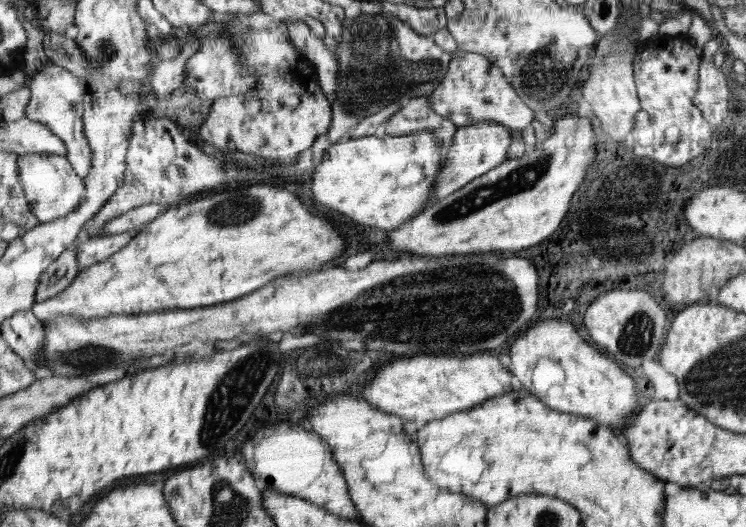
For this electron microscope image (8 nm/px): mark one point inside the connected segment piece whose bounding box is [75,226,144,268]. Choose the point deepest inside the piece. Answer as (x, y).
(98, 249)

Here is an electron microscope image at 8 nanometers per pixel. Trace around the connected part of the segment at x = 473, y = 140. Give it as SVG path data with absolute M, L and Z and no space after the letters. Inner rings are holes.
M478 121L474 125L459 127L455 133L455 142L452 142L451 148L444 154L443 170L436 178L429 204L434 205L434 202L450 196L475 178L482 177L491 169L502 165L508 158L508 148L512 138L512 130L498 121Z

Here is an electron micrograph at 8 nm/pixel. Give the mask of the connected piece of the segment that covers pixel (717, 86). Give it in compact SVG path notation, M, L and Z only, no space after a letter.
M714 36L714 40L706 44L706 50L710 48L712 52L704 54L700 62L698 72L698 90L693 98L693 103L700 109L702 116L708 124L712 125L712 130L725 125L728 121L728 96L730 90L726 83L726 75L722 69L714 63L714 54L720 48L722 40Z

